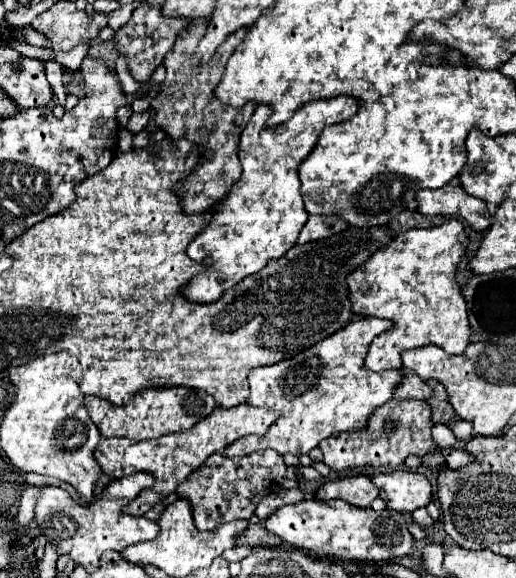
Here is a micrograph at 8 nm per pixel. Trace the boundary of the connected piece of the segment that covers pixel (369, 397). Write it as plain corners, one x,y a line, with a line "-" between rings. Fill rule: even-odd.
353,318
349,326
317,342
317,346
311,346
309,350
293,358
285,358
277,364
253,370
247,378
247,404
271,408
279,414
279,418
261,438
261,448
273,448
279,454
291,452
295,456
301,456
335,432
357,430
357,426
365,426
369,414
377,406
391,400
393,390
401,380
399,370
371,372
363,368
369,344
377,334
385,330
389,330
389,322
385,320

